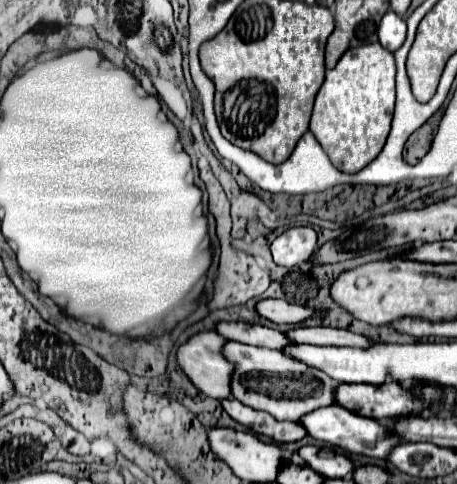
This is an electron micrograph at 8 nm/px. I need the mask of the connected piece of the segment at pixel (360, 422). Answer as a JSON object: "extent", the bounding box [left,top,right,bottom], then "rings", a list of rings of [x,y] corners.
{"extent":[299,404,401,458],"rings":[[[331,404],[327,408],[317,408],[315,412],[309,412],[307,416],[303,416],[303,420],[299,424],[303,424],[303,428],[307,428],[307,434],[315,440],[327,442],[329,446],[341,448],[351,454],[363,454],[363,456],[371,456],[371,458],[387,458],[391,448],[401,444],[399,438],[387,434],[385,424],[379,424],[373,418],[353,414],[339,404]]]}

